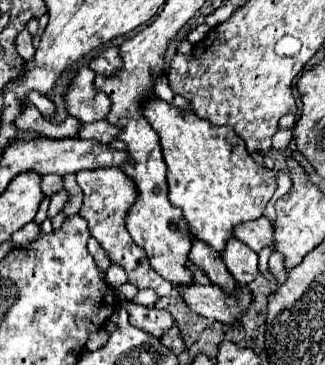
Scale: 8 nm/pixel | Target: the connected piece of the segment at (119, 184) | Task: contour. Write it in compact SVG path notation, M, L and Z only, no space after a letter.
M120 168L84 170L84 172L76 174L76 180L84 192L84 204L80 208L80 216L86 218L90 234L104 248L110 262L120 264L128 274L128 282L134 284L138 290L152 288L156 292L156 296L168 296L172 292L172 284L152 270L152 266L148 264L146 252L142 252L142 248L138 244L134 244L128 230L124 228L126 212L128 212L130 204L136 202L136 188L134 188L132 180L124 172L120 172Z

